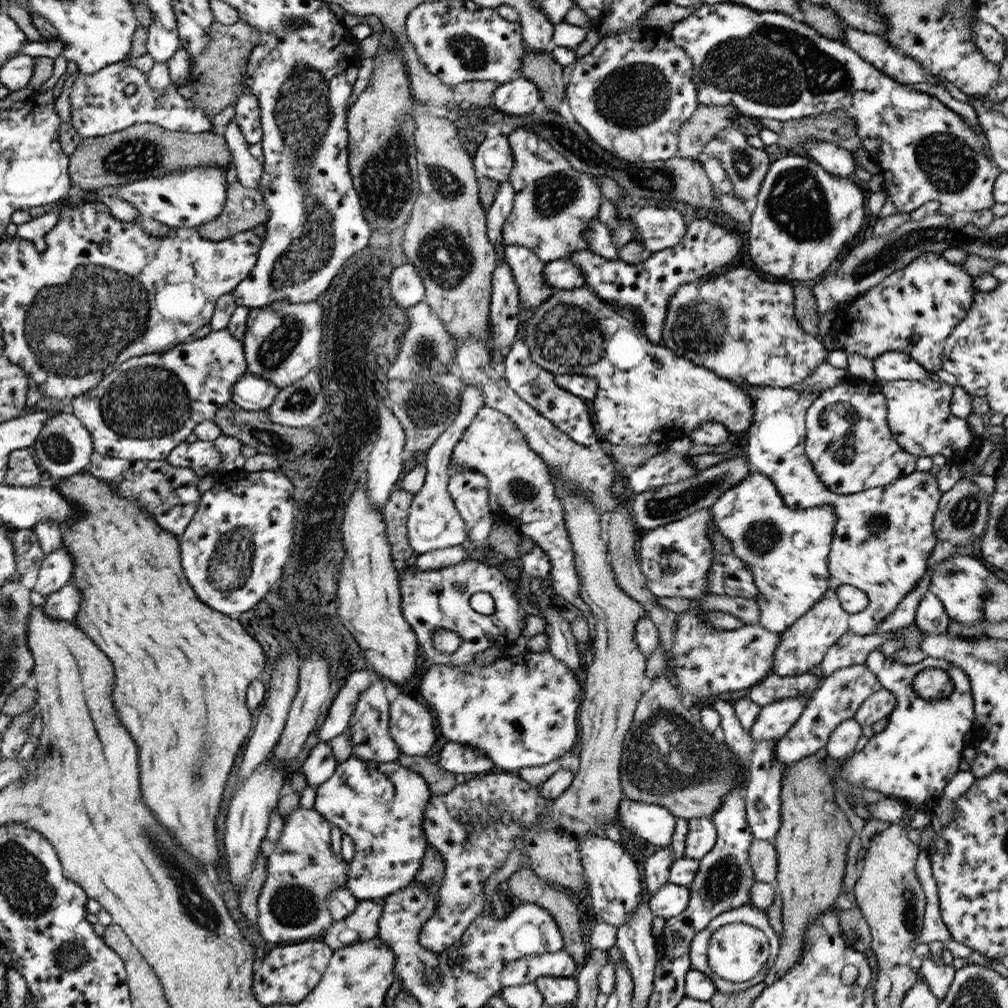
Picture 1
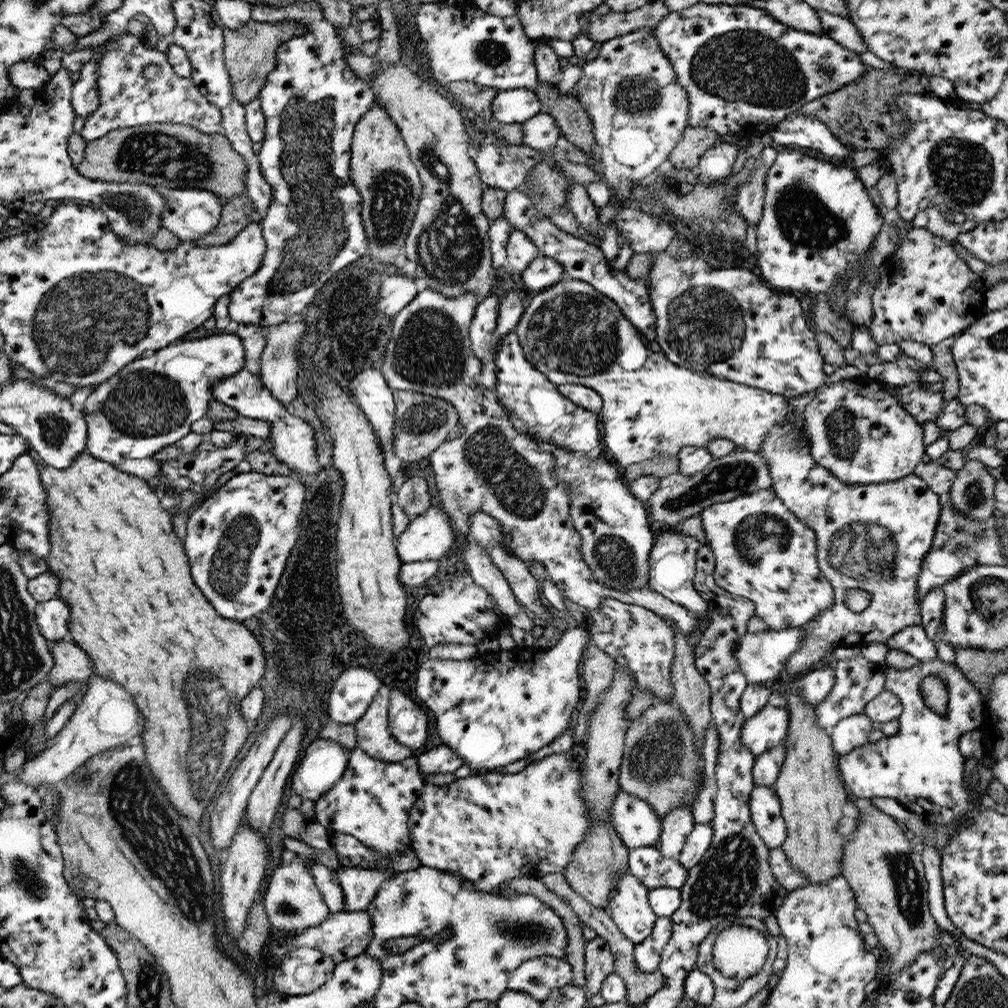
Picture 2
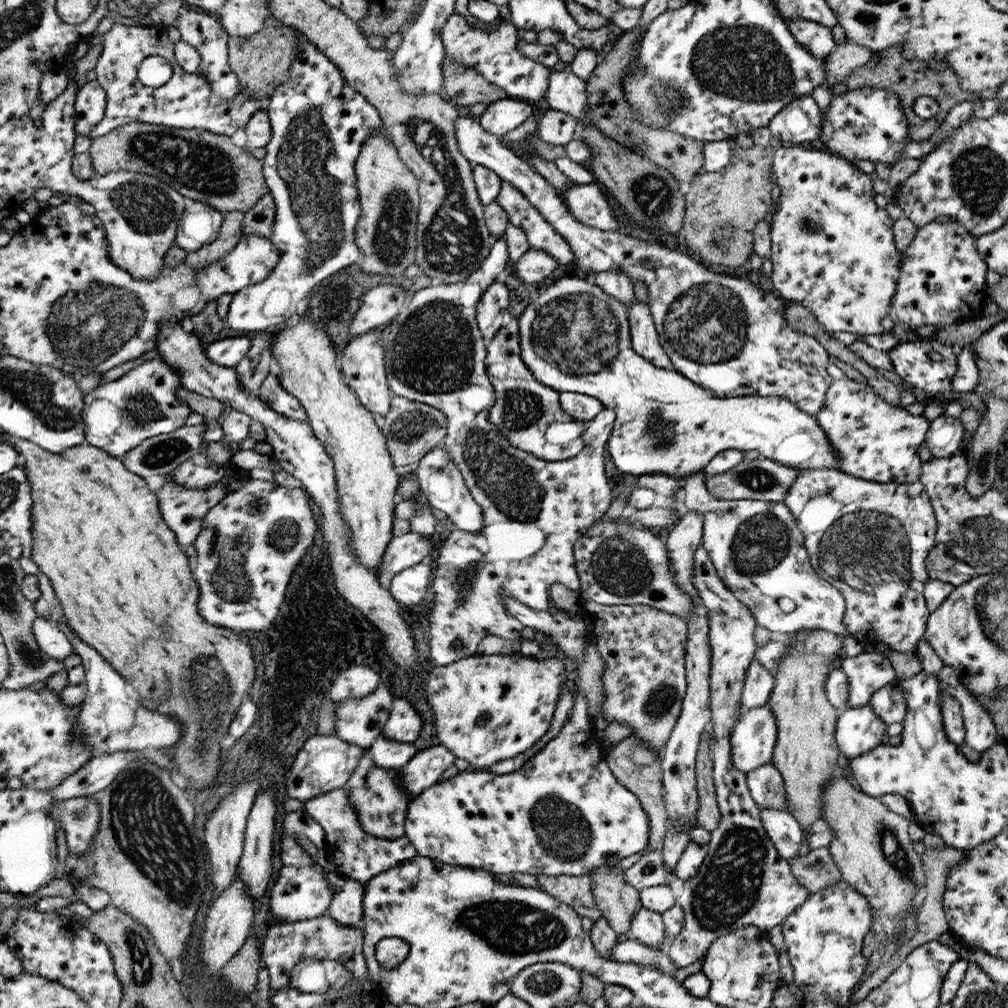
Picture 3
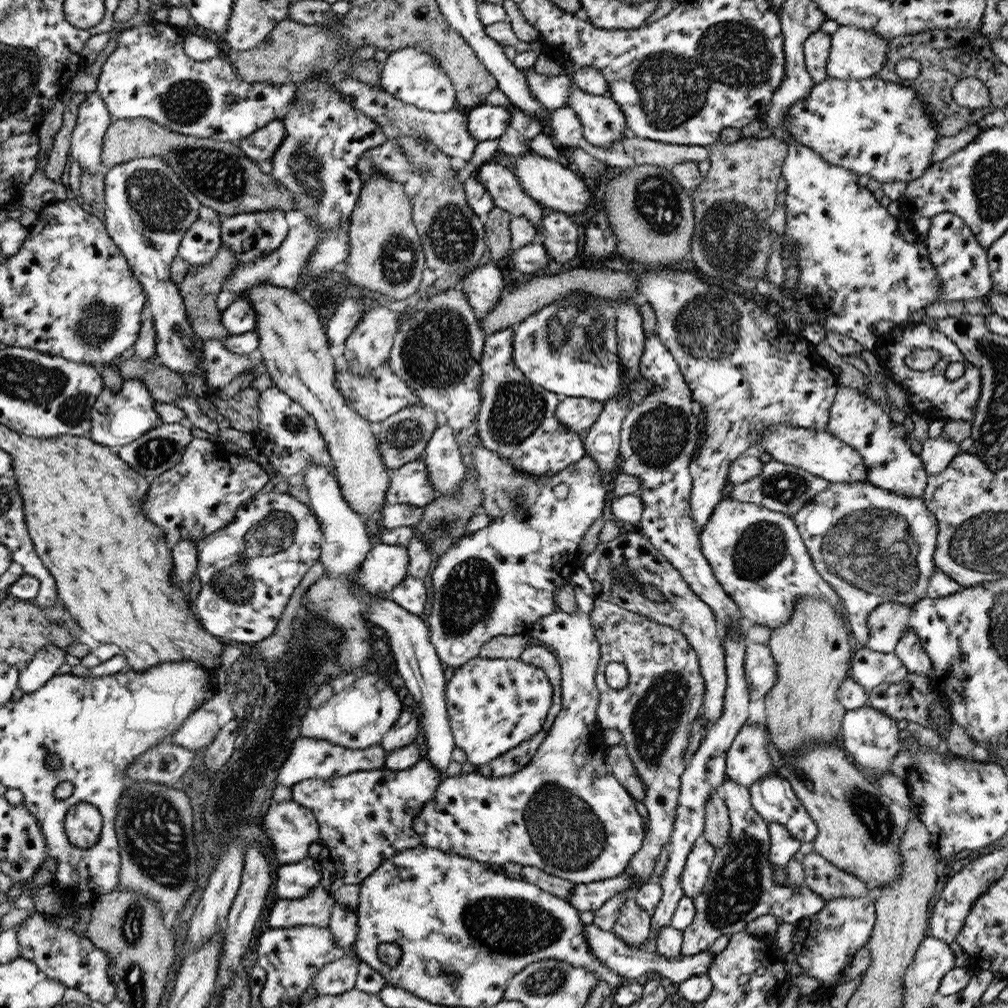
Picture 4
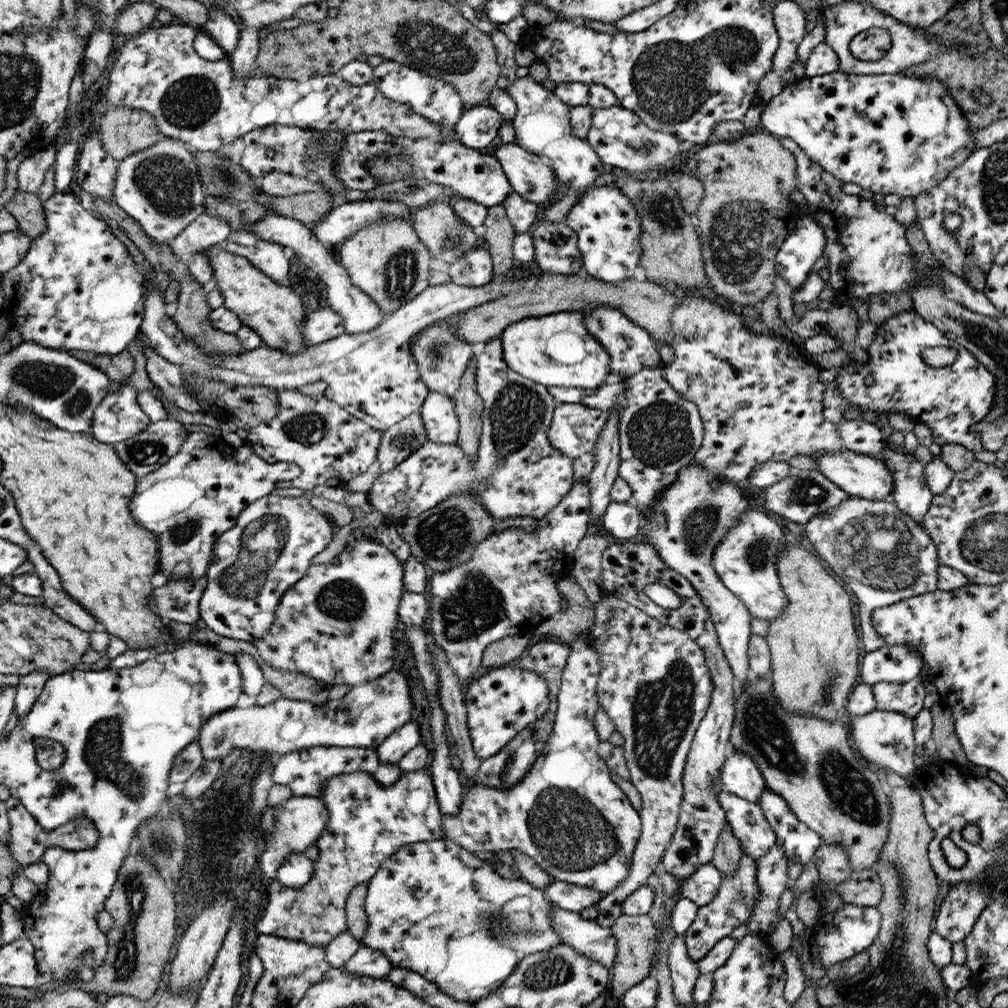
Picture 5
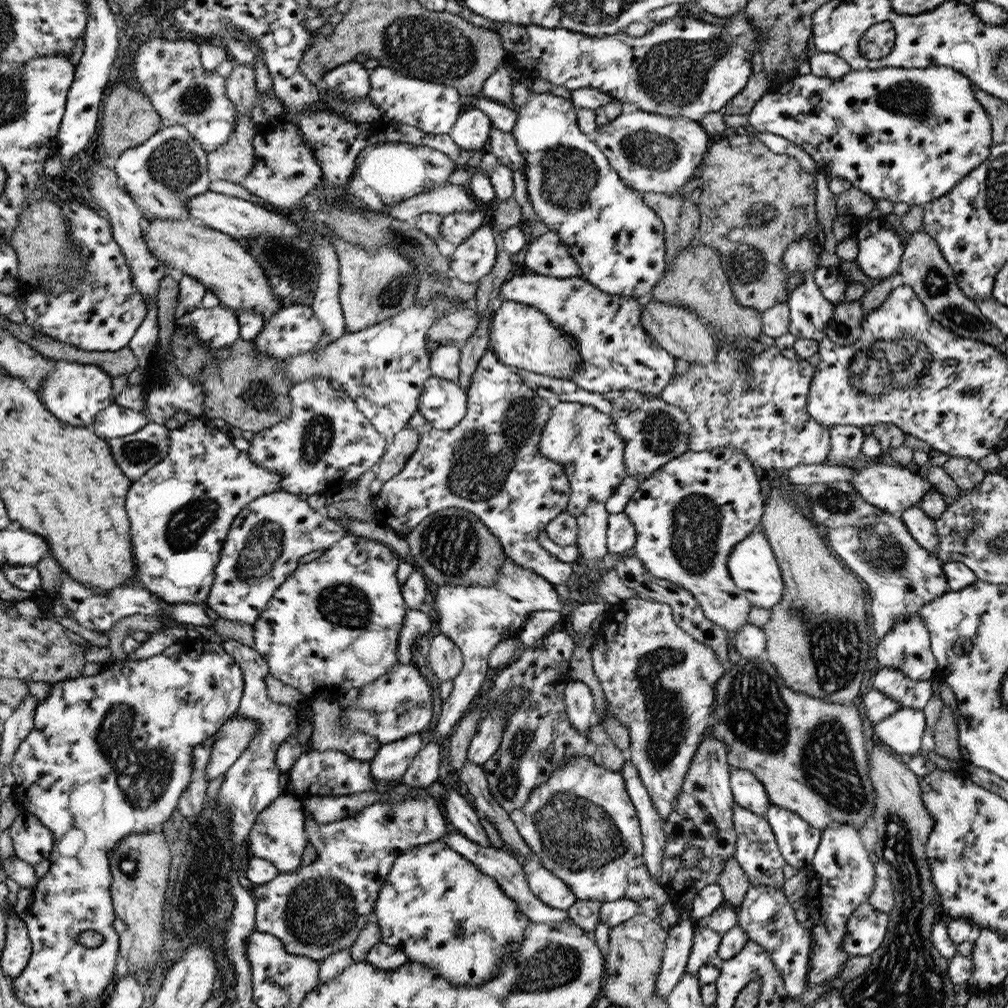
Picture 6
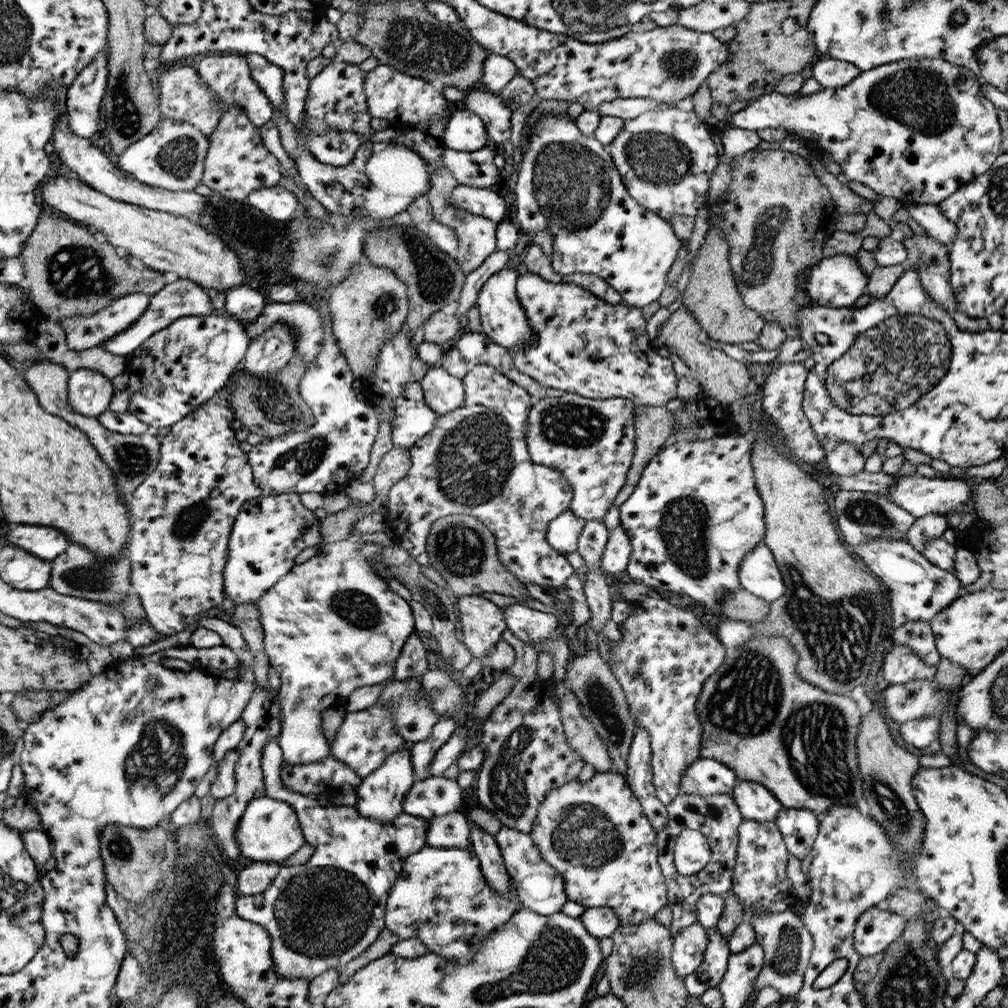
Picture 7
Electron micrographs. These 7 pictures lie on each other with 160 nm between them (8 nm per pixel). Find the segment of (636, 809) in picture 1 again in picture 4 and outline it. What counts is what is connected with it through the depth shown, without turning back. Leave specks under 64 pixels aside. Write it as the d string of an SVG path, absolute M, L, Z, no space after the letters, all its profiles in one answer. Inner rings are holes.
M581 568L576 570L570 577L570 585L574 588L574 599L578 604L576 612L570 614L559 610L554 610L552 614L540 617L533 624L533 628L528 631L528 635L532 638L538 638L544 642L544 646L549 647L557 656L557 661L561 666L561 705L562 708L555 718L551 729L542 741L542 744L537 748L537 753L532 757L530 763L526 767L519 770L512 776L501 777L498 779L484 777L478 772L472 774L460 774L452 778L446 777L438 785L437 792L426 806L422 807L422 812L415 819L414 832L422 839L422 844L426 848L438 848L442 852L454 852L460 856L471 858L472 860L484 863L491 866L492 864L504 865L506 862L517 862L522 866L538 867L540 870L548 874L569 880L574 883L590 883L600 880L614 878L625 872L629 866L629 860L642 848L645 836L645 820L640 816L640 812L636 811L635 800L630 797L626 788L618 783L614 776L606 771L603 758L604 753L608 750L608 746L603 738L603 729L597 717L597 708L599 705L599 690L596 686L595 672L598 663L601 661L601 645L595 637L594 627L590 620L590 612L594 608L595 589L589 576Z

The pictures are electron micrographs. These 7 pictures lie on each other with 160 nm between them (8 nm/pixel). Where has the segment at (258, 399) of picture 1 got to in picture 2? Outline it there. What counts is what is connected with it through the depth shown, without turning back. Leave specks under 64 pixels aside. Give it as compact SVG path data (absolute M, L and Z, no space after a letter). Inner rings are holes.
M247 369L238 371L227 379L219 380L213 384L213 398L223 402L226 406L233 408L239 416L258 419L270 423L271 453L284 464L287 464L291 470L302 474L304 479L307 476L318 476L323 469L318 463L316 455L316 438L314 437L314 428L304 419L296 418L290 414L285 406L262 384L261 378L257 374Z

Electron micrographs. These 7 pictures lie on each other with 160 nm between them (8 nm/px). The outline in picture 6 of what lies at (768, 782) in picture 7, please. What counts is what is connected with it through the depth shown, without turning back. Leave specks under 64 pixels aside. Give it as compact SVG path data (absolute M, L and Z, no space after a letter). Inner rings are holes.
M741 657L738 662L730 664L727 671L718 679L715 684L715 695L713 704L713 719L715 723L711 728L711 735L718 740L726 743L727 746L727 761L732 770L748 770L752 772L756 779L762 783L766 793L769 797L769 802L772 805L786 809L792 813L798 814L800 818L807 820L813 828L817 830L824 830L824 828L831 827L835 824L846 823L848 826L854 826L856 830L864 827L865 820L868 817L874 816L874 800L876 800L876 793L874 793L874 786L872 779L870 779L869 761L866 756L866 748L864 748L863 736L863 721L860 715L860 707L858 702L850 704L840 704L835 702L828 702L809 694L796 692L788 688L780 676L776 667L765 657L746 658Z

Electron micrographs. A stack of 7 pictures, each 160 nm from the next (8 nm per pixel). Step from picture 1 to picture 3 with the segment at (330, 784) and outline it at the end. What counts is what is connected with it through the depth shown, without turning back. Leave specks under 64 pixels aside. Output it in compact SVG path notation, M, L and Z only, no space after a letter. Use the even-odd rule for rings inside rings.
M364 748L365 755L361 757L360 764L344 785L350 792L350 804L358 810L358 818L362 830L370 836L380 840L398 841L405 840L405 820L408 818L410 797L400 785L400 769L384 769L374 765L369 749ZM333 877L331 886L338 887L327 915L342 926L357 926L364 919L365 883L354 879Z

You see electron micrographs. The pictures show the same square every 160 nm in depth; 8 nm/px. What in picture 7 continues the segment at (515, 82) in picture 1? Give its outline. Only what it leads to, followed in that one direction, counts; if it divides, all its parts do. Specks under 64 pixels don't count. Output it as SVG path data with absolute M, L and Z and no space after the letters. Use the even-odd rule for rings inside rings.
M468 109L456 111L445 125L447 148L458 152L474 152L488 146L490 141L485 121Z

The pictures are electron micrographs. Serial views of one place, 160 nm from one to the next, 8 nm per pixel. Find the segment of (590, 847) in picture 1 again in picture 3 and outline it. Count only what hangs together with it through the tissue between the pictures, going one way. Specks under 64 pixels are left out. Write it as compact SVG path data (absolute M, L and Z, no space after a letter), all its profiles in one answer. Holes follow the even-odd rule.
M642 907L636 913L636 917L632 919L631 930L624 937L639 940L654 947L665 940L665 934L667 934L667 930L662 916Z

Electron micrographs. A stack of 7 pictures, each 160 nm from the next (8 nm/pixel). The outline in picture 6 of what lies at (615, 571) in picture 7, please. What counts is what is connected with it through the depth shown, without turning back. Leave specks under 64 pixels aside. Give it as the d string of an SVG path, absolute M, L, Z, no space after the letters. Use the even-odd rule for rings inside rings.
M624 512L609 515L607 526L607 551L618 557L632 553L637 530Z

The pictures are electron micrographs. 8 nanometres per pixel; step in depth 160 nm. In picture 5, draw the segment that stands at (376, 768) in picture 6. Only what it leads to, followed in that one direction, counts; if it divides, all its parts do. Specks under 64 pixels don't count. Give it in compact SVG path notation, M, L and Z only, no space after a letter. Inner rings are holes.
M410 721L395 730L376 747L377 755L382 764L398 764L399 760L420 744L422 735L418 726Z

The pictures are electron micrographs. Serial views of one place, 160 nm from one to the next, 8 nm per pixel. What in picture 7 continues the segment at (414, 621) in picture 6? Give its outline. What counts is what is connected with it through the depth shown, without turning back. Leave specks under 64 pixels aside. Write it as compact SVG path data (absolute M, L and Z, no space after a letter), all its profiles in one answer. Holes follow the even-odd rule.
M415 631L405 643L392 677L393 680L408 680L423 675L426 670L428 670L426 649L420 641L420 635Z

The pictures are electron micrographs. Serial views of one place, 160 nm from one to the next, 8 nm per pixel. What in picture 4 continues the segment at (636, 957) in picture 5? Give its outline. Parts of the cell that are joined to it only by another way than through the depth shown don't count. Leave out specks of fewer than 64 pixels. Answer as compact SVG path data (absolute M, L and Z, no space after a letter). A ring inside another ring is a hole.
M633 898L620 905L618 919L611 930L630 946L645 944L651 933L651 914L644 911Z

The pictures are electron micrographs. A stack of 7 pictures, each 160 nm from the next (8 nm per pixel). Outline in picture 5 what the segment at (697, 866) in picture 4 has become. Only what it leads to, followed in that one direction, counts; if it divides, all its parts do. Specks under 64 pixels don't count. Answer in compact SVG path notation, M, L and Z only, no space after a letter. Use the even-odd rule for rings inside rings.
M711 862L701 864L690 876L683 877L681 896L698 907L706 907L718 894L721 879L721 872Z

